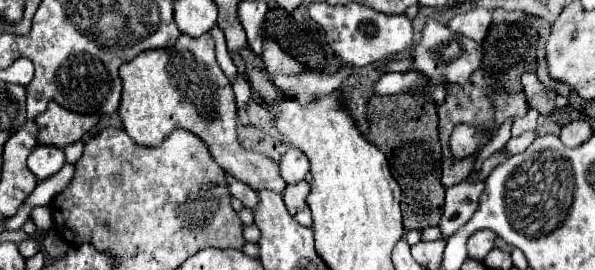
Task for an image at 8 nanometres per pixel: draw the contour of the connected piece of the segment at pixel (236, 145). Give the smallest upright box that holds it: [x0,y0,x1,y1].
[119,33,287,193]

